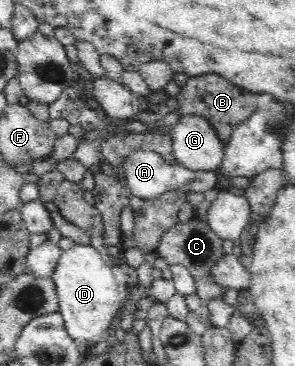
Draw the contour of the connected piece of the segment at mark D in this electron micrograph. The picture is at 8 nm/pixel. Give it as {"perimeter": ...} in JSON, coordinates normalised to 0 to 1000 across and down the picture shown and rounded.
{"perimeter":[[[258,667],[244,680],[214,686],[176,757],[193,803],[200,806],[203,844],[197,855],[207,855],[227,907],[234,907],[234,915],[247,926],[278,926],[325,937],[336,921],[366,904],[383,872],[403,858],[417,833],[410,806],[400,795],[403,781],[390,765],[380,730],[363,730],[349,708],[342,708],[336,689],[308,669]]]}

